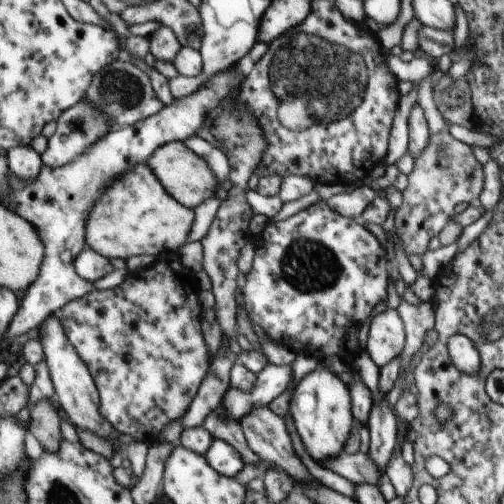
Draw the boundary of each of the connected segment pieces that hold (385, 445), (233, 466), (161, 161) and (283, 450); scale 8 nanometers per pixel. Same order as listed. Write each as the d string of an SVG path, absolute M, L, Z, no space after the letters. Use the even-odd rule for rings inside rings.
M377 394L373 398L373 407L365 424L369 430L369 450L366 454L369 460L375 462L375 466L379 466L381 473L385 470L395 446L396 422L395 412L389 408L385 395Z
M217 439L212 440L202 458L215 472L227 478L235 478L245 464L237 450L231 448L226 441Z
M174 141L155 148L147 164L151 164L151 170L155 172L155 176L159 176L162 188L186 208L194 210L207 198L212 198L215 188L218 188L218 180L206 162L201 157L195 156L182 142Z
M265 406L251 408L237 420L249 450L265 461L289 472L299 472L284 420Z

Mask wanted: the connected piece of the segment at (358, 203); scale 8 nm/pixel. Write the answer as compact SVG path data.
M361 184L355 190L346 193L336 194L325 200L327 208L337 212L339 216L349 219L358 219L361 212L371 205L371 200L375 198L376 192L370 187Z

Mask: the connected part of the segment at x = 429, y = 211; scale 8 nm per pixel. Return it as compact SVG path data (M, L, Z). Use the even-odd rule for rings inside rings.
M428 75L419 82L416 100L416 104L423 110L427 124L428 146L417 154L417 158L412 158L413 169L407 175L408 184L402 192L401 207L394 210L394 232L406 256L416 254L421 257L428 250L429 240L437 237L452 219L453 208L462 202L476 203L483 184L482 165L475 160L471 147L447 134L445 122L433 102L431 88Z

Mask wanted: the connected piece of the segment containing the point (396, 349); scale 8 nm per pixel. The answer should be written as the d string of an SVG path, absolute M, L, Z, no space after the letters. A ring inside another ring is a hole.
M393 308L379 310L371 318L371 324L365 330L367 355L379 368L387 360L393 360L403 350L404 329L397 312Z

